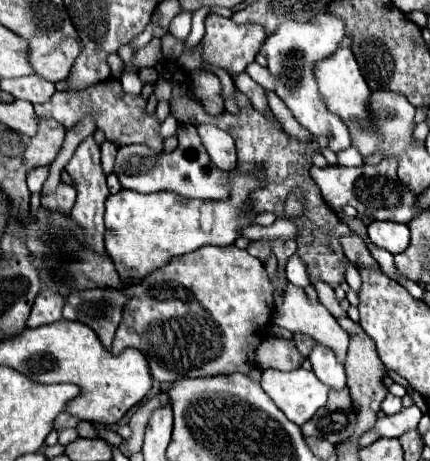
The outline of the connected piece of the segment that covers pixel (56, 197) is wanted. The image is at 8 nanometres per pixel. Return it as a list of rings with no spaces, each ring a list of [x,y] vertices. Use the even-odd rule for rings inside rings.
[[[60,182],[54,192],[42,194],[42,204],[48,206],[48,210],[62,210],[62,214],[68,214],[74,202],[76,202],[76,190],[64,182]]]

